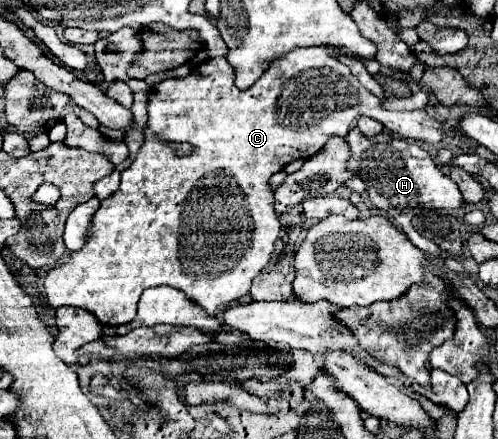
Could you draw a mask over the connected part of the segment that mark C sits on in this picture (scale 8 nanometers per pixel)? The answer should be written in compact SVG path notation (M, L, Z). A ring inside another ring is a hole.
M299 48L287 54L287 58L271 62L267 74L245 92L235 86L235 72L227 58L205 60L201 66L195 66L187 78L163 80L153 86L147 114L145 142L133 164L121 172L121 188L105 198L93 214L83 248L71 252L67 262L51 268L45 276L45 296L53 308L83 308L103 326L131 322L137 314L139 296L149 286L173 286L185 292L211 316L217 312L219 304L245 296L253 278L269 262L281 230L273 210L271 176L283 170L291 160L313 156L329 138L345 136L355 118L369 116L401 138L429 144L439 144L445 132L457 134L429 118L425 110L385 110L381 100L367 92L351 70L325 48ZM171 142L189 142L193 152L177 156Z

